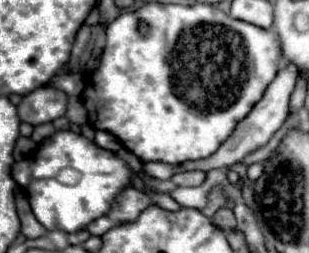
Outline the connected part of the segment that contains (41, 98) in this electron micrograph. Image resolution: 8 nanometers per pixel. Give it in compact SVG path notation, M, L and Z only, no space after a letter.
M39 87L23 97L17 105L19 119L31 125L41 125L65 115L67 107L53 107L53 87Z

